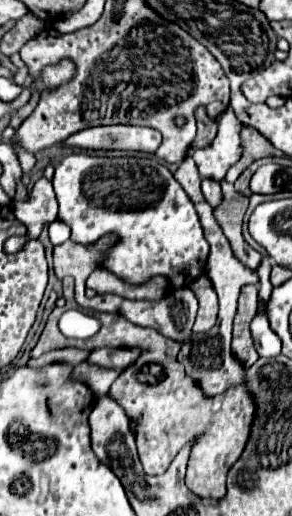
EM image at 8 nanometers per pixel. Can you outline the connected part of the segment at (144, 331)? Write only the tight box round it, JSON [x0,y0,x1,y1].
[31,308,255,498]

